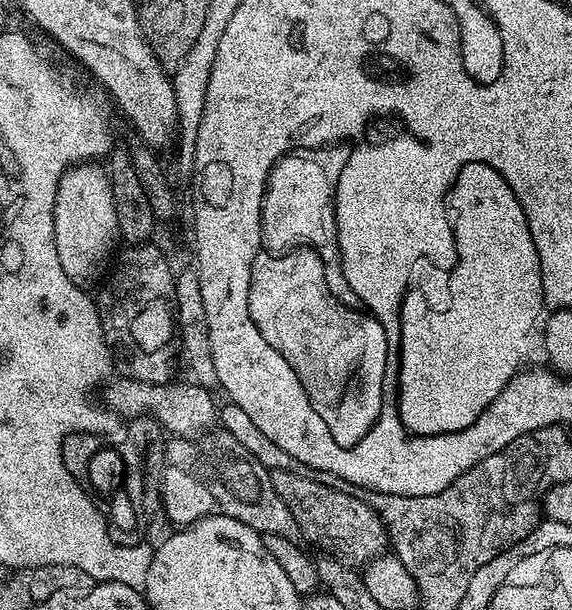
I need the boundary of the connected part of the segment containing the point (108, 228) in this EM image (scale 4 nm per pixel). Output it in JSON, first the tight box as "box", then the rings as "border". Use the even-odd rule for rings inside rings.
{"box":[54,162,121,290],"border":[[[87,162],[67,168],[58,182],[58,194],[54,198],[54,246],[58,250],[58,262],[62,262],[66,278],[85,290],[92,290],[99,280],[105,279],[117,251],[116,240],[121,239],[108,173],[98,165]]]}

